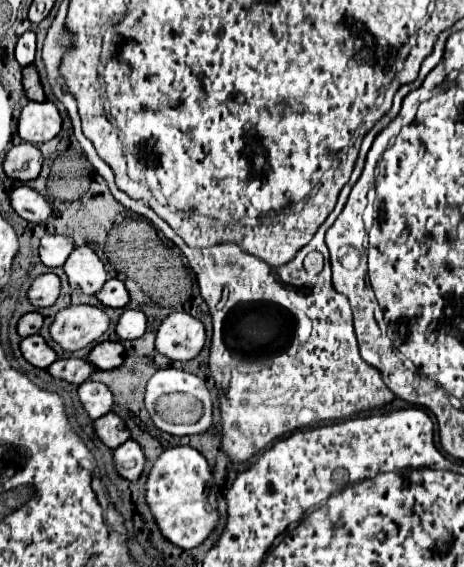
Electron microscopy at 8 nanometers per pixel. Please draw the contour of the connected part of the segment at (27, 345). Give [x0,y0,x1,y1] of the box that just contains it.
[21,334,57,368]

